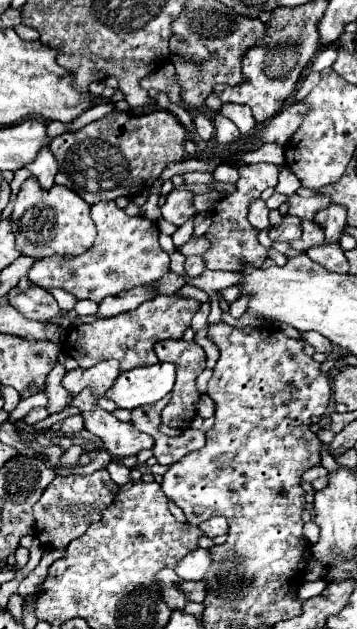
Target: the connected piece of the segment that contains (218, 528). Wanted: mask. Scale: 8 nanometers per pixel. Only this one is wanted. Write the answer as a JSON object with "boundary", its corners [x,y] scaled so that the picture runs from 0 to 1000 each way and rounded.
{"boundary":[[[599,820],[599,824],[583,824],[577,830],[560,833],[560,843],[583,852],[583,855],[605,855],[605,852],[622,852],[639,846],[639,827],[627,820]]]}

